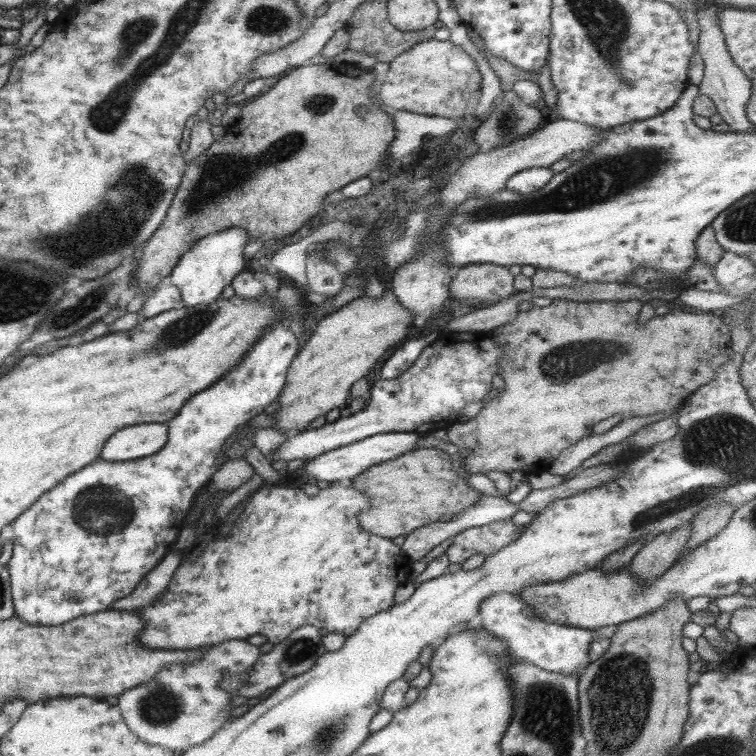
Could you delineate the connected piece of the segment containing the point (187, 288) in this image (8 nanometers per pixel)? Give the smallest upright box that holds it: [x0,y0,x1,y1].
[166,230,247,308]

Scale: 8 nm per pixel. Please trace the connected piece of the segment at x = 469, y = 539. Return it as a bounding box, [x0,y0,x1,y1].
[444,518,525,565]

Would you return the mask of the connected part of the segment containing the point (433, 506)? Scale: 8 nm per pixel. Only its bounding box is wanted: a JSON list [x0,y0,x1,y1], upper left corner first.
[348,447,483,540]

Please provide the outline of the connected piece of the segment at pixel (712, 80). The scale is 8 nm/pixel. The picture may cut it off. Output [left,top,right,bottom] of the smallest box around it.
[695,4,754,133]

